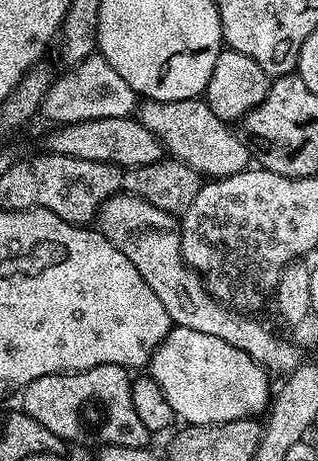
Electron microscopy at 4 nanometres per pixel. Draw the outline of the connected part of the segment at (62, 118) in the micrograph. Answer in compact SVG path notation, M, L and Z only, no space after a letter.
M94 53L65 72L67 72L65 75L52 80L41 107L42 116L53 121L52 124L128 117L136 112L139 105L138 94L129 87L129 83L126 83L125 79L117 74L117 71L109 65L102 54Z

